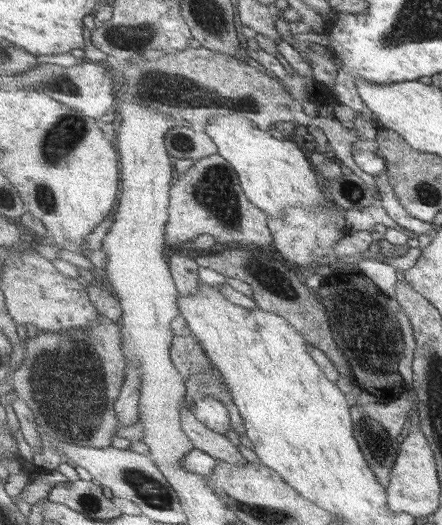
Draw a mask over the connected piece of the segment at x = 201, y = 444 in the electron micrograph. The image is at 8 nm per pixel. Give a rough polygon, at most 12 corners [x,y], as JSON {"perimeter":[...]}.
{"perimeter":[[181,410],[183,431],[197,449],[235,466],[247,464],[237,446]]}

